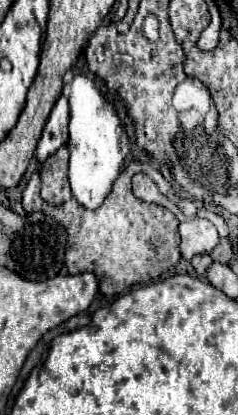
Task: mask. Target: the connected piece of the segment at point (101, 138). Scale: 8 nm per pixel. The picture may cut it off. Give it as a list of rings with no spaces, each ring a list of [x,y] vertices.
[[[83,73],[75,75],[69,85],[63,87],[63,95],[71,105],[69,119],[69,183],[71,193],[85,209],[97,209],[109,195],[115,177],[123,169],[125,155],[129,151],[129,139],[117,117],[113,103],[109,103],[97,89],[95,81]]]

